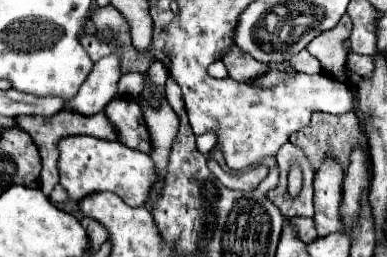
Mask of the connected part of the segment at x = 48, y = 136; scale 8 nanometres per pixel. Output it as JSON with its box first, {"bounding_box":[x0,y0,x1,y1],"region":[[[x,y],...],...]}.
{"bounding_box":[16,110,118,196],"region":[[[60,110],[58,114],[54,114],[52,118],[38,118],[38,116],[20,116],[16,118],[18,120],[18,126],[22,130],[26,130],[32,140],[36,142],[38,150],[40,150],[40,156],[42,156],[42,192],[46,196],[50,196],[50,192],[54,190],[54,186],[58,184],[58,142],[66,136],[94,136],[94,138],[102,138],[102,140],[118,140],[118,134],[114,134],[114,128],[110,126],[110,120],[106,118],[106,114],[94,114],[90,118],[86,116],[80,116],[80,114],[74,114],[74,112],[66,112],[66,110]]]}

